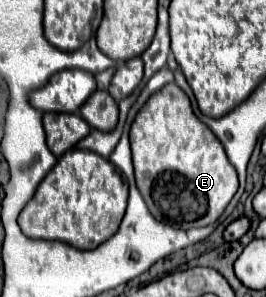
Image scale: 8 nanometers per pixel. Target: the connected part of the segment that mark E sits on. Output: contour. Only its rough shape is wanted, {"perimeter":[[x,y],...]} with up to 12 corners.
{"perimeter":[[168,83],[130,127],[136,187],[178,229],[238,189],[222,143]]}

